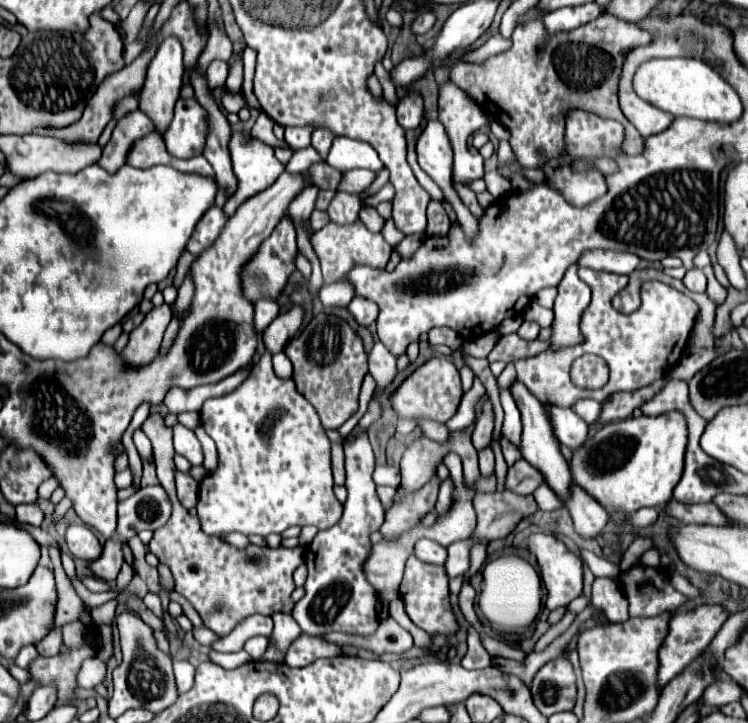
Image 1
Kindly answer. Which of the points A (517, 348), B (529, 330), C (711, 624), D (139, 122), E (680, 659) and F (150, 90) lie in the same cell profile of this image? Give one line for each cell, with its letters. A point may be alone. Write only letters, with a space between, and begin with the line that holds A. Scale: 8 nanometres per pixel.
A
B
C E
D
F

